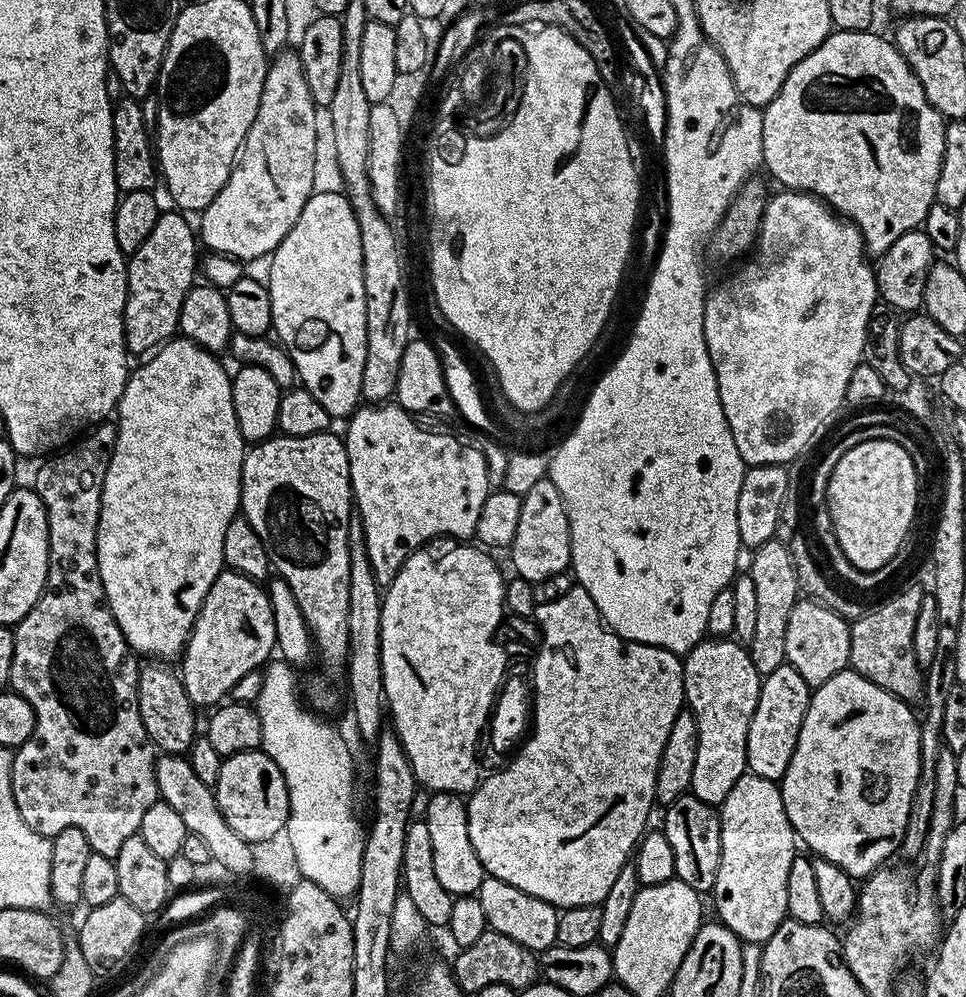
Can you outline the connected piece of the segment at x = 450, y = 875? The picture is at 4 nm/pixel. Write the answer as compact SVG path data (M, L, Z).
M438 792L427 798L429 800L426 819L430 830L430 842L434 846L434 875L454 898L475 896L486 873L482 862L478 862L474 854L474 846L470 846L468 805L454 792Z

